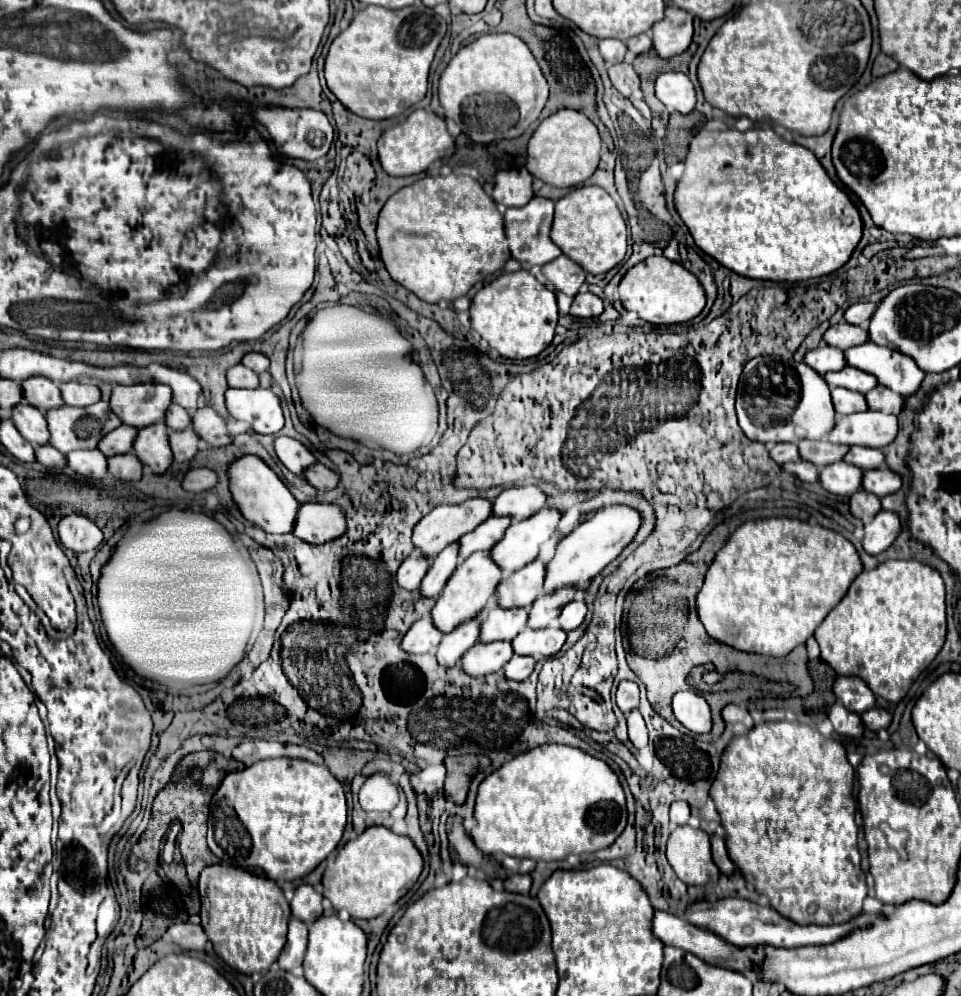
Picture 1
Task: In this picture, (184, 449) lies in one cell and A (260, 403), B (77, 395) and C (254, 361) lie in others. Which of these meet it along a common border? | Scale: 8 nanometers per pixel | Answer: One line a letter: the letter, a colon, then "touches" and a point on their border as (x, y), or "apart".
A: apart
B: apart
C: apart

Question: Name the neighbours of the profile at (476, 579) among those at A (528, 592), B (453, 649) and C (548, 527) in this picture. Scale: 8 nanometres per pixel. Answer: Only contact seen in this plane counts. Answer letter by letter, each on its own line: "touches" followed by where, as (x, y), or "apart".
A: touches (497, 586)
B: touches (461, 623)
C: touches (496, 563)

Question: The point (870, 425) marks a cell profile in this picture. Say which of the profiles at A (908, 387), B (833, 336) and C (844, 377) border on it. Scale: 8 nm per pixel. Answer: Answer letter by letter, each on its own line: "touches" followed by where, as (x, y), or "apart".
A: apart
B: apart
C: apart

